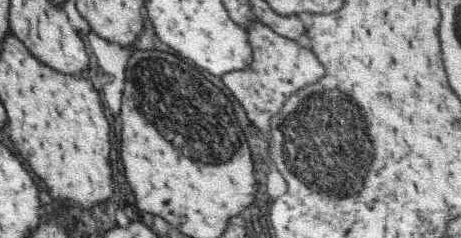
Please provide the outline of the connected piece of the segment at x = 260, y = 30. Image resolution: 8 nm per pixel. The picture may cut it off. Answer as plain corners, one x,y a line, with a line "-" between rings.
255,21
247,29
247,33
249,33
249,43
253,47
251,65
233,73
225,73
225,77
221,79
227,85
227,89
231,89
233,95
241,101
249,121
269,133
269,119
277,115
285,99
301,88
314,84
317,79
321,79
325,75
325,68
313,51
305,49
296,41
277,35
259,21

